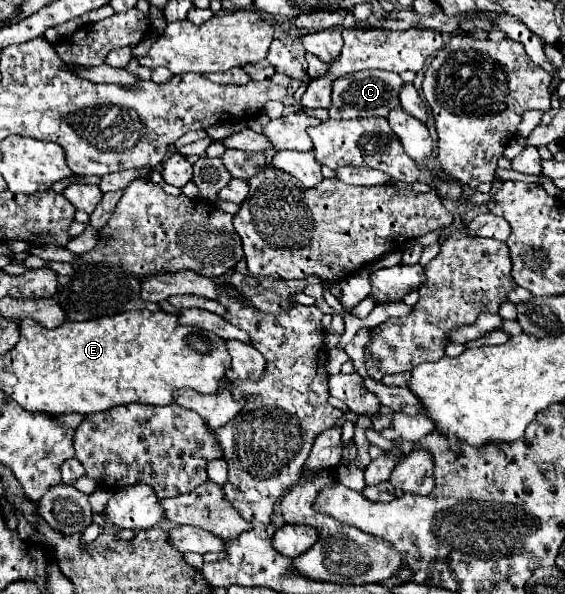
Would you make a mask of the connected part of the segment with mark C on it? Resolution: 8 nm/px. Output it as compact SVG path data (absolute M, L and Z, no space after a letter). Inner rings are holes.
M362 70L354 74L346 74L338 80L334 80L332 88L332 106L330 106L330 118L372 118L372 116L384 116L390 114L390 110L398 108L398 90L402 90L404 80L386 70Z

